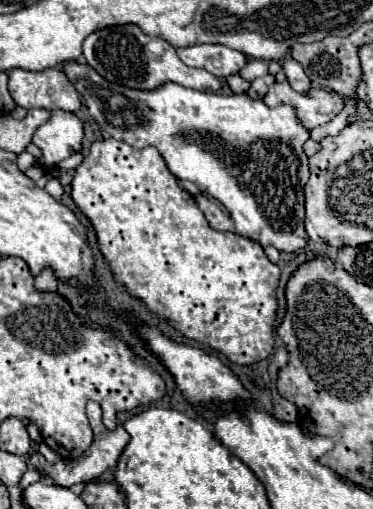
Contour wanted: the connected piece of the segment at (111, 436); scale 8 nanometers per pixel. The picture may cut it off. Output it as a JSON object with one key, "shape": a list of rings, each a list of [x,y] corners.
{"shape":[[[89,401],[89,403],[87,403],[87,417],[89,417],[89,423],[91,423],[91,429],[93,429],[93,443],[91,443],[91,447],[89,447],[79,459],[75,459],[75,463],[73,463],[73,461],[67,461],[67,459],[61,459],[61,461],[55,463],[55,465],[49,465],[49,463],[45,461],[45,457],[39,455],[39,453],[35,453],[35,455],[31,457],[31,465],[43,469],[43,473],[49,475],[57,485],[71,487],[71,485],[75,485],[75,483],[85,483],[85,481],[89,481],[89,479],[97,479],[103,471],[107,471],[107,469],[111,469],[111,467],[117,465],[119,455],[123,453],[123,447],[127,447],[127,443],[129,443],[129,439],[131,439],[121,423],[117,425],[115,431],[107,431],[107,429],[103,427],[103,421],[101,421],[101,415],[97,413],[97,403],[95,403],[95,401]]]}

